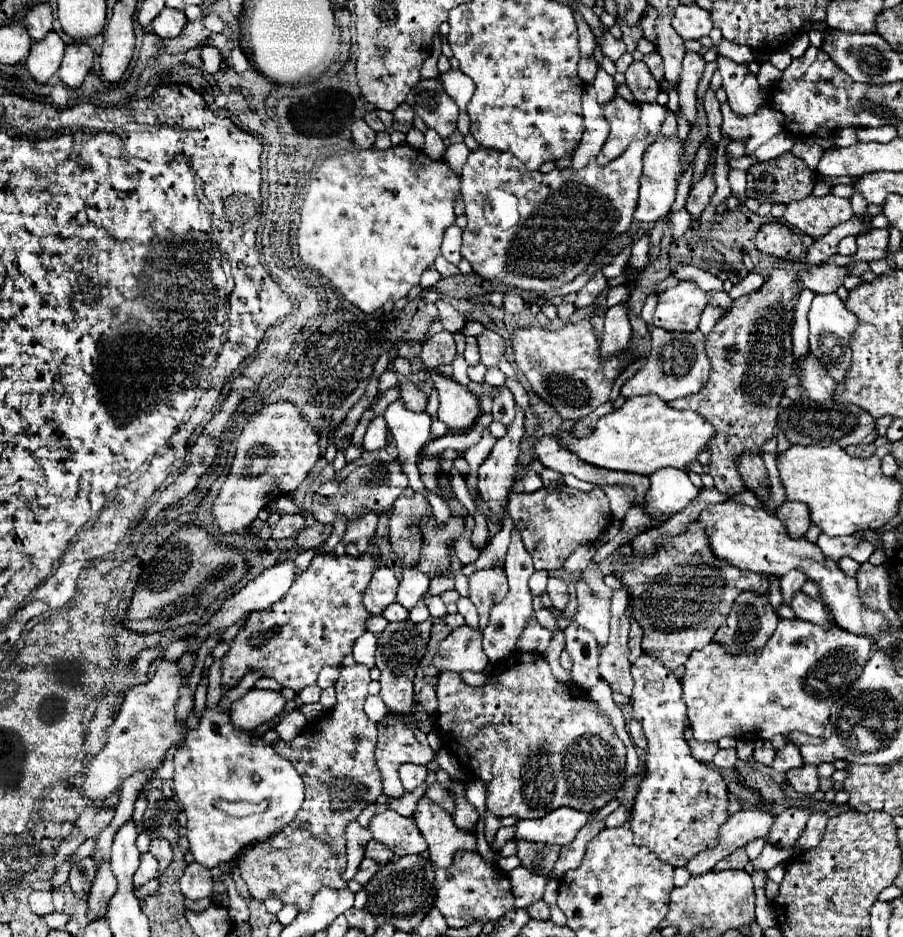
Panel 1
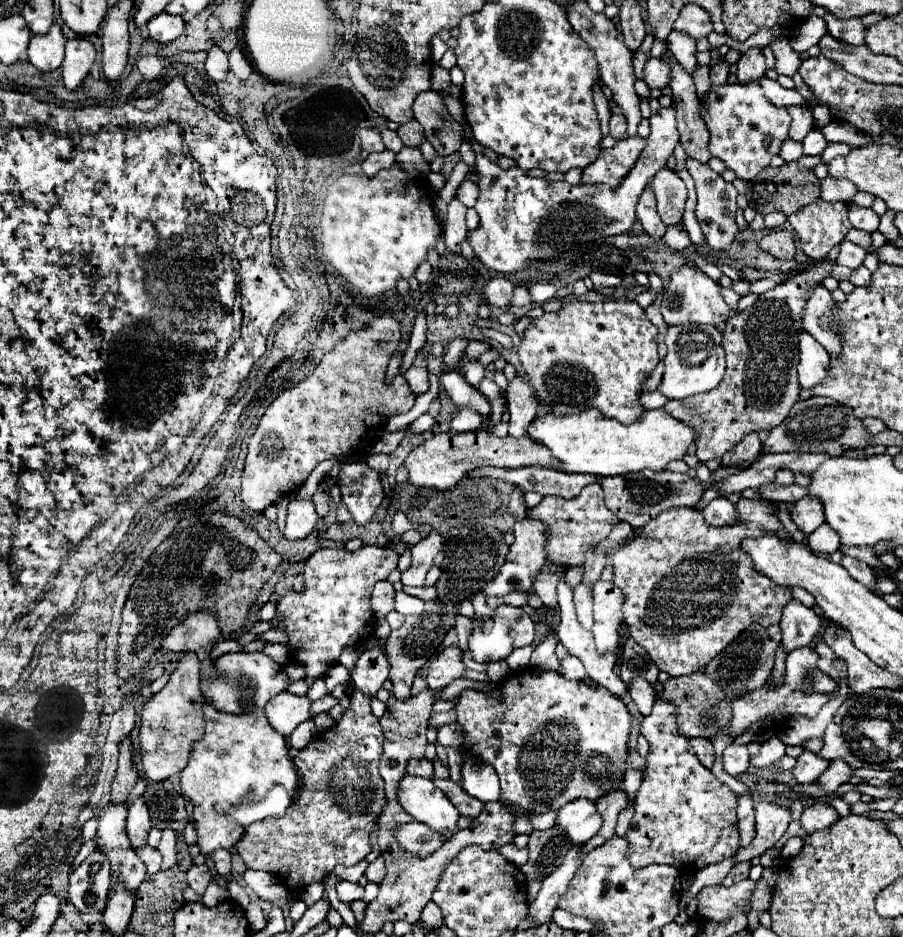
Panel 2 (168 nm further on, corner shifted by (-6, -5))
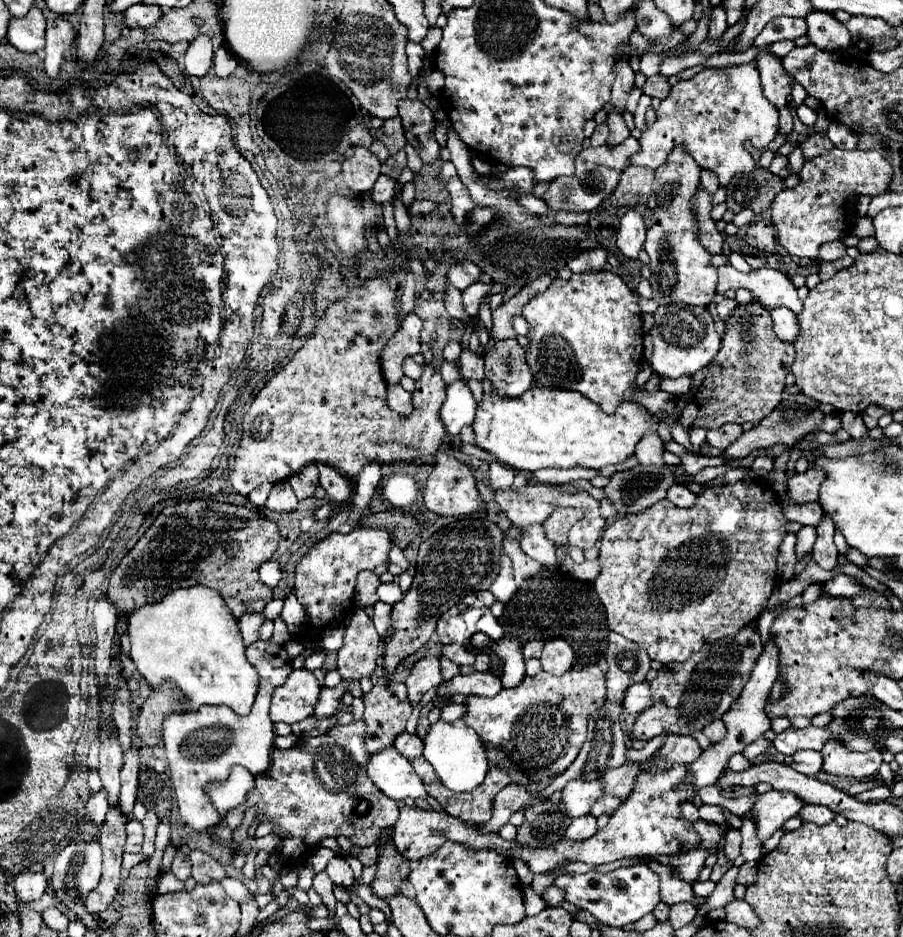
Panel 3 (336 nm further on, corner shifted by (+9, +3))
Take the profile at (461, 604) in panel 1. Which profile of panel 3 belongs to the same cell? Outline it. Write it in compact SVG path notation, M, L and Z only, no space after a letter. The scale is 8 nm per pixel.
M457 643L442 646L441 652L459 666L472 666L476 658L474 650L469 651L465 646Z

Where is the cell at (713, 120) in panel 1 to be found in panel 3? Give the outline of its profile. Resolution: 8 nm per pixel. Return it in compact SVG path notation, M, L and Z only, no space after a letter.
M718 3L718 5L712 9L712 23L710 23L708 39L718 39L726 29L728 29L728 25L726 25L726 15L724 15L724 9L722 9L722 3Z

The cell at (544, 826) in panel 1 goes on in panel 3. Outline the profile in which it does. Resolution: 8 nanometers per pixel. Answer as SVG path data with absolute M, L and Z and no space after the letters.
M582 779L570 781L562 789L562 801L566 805L566 815L572 819L580 817L580 815L588 815L590 807L594 805L594 801L602 793L604 793L604 785L598 779L594 779L594 781L582 781Z

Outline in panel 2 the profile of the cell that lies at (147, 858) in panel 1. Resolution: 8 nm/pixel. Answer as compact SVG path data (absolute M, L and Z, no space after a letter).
M143 845L143 847L137 851L137 855L139 855L139 859L145 863L149 875L161 871L161 855L159 855L159 851L157 851L155 847Z

